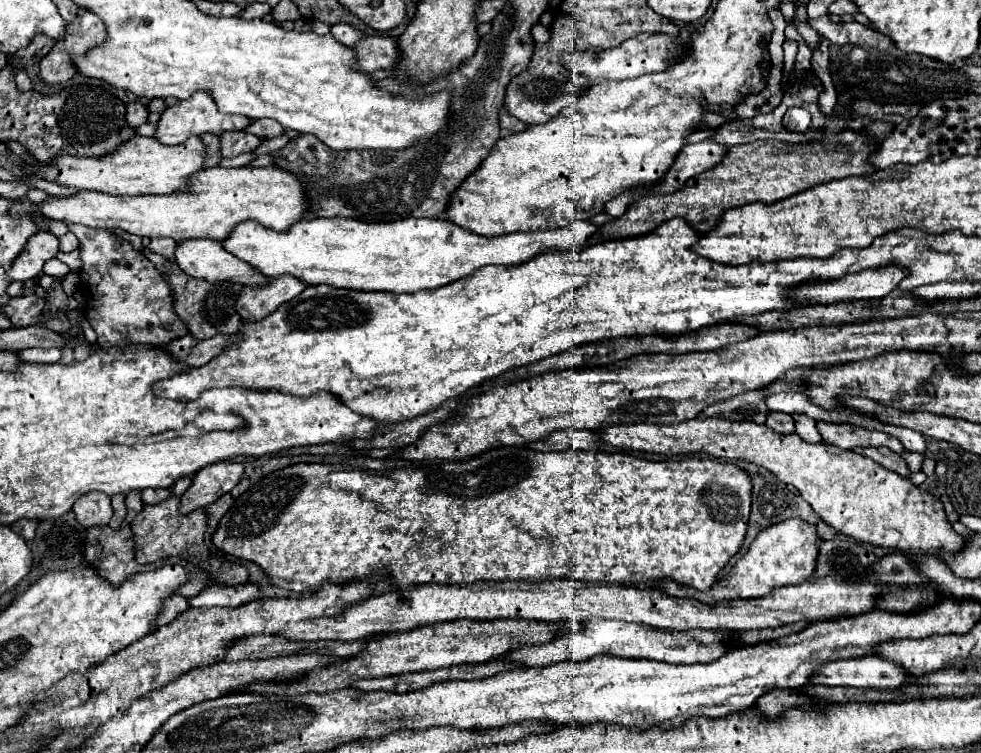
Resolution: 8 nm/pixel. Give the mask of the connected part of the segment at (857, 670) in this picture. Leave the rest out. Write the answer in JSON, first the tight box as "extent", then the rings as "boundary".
{"extent":[812,655,910,689],"boundary":[[[878,655],[842,659],[824,665],[812,683],[828,687],[856,687],[856,689],[896,689],[906,683],[910,673],[894,661],[886,661]]]}

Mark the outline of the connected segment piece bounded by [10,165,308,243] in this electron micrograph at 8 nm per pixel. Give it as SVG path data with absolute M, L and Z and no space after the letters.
M212 167L204 169L194 177L194 189L190 193L170 193L170 195L136 195L136 197L114 197L98 191L80 191L76 195L60 197L60 195L48 195L46 201L42 203L32 203L28 199L18 199L10 207L10 217L42 217L48 221L64 221L66 225L70 223L80 223L86 227L96 227L96 229L124 229L128 233L140 235L140 237L170 237L174 241L184 241L184 239L214 239L222 241L230 235L230 231L248 219L256 219L258 223L274 229L274 231L286 231L292 223L304 217L308 203L304 197L304 183L298 181L290 171L278 169L278 167L264 167L264 169L254 169L254 167L238 167L238 169L224 169L224 167Z

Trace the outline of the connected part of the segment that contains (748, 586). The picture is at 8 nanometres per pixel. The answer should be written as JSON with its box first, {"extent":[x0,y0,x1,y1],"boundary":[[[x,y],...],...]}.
{"extent":[708,519,818,601],"boundary":[[[790,519],[780,521],[778,525],[770,525],[770,529],[762,529],[756,539],[752,541],[750,549],[744,557],[752,559],[740,559],[730,573],[720,579],[708,593],[716,595],[716,601],[724,599],[750,599],[764,597],[776,587],[784,585],[798,585],[814,575],[816,571],[816,559],[818,559],[818,533],[814,525],[802,519]]]}

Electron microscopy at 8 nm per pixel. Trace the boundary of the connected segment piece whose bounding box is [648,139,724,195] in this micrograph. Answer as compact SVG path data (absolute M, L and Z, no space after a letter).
M712 139L694 143L694 145L684 145L682 153L678 153L674 165L668 169L666 179L662 183L656 185L648 185L648 195L656 195L656 193L672 193L676 189L680 189L686 179L710 169L712 165L716 165L718 161L722 161L724 155L724 147L714 143Z

